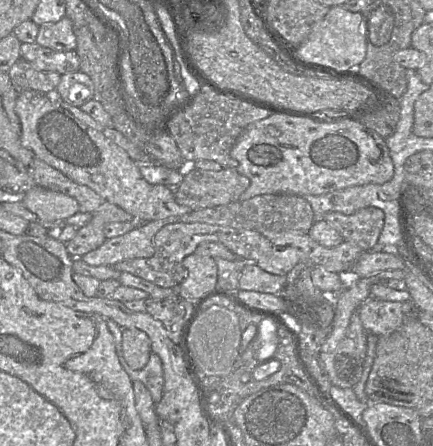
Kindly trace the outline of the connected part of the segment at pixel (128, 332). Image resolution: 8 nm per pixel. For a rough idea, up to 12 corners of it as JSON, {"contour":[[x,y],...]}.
{"contour":[[122,328],[122,354],[142,370],[151,354],[149,336]]}

